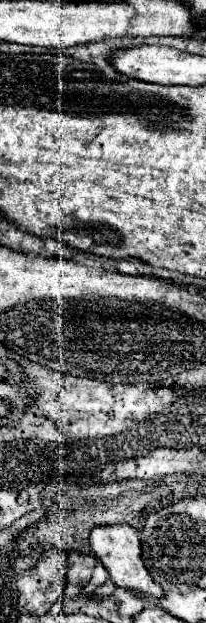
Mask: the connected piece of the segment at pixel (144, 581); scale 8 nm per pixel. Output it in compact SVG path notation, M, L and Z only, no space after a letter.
M119 523L119 525L109 525L109 527L95 527L91 531L91 549L93 553L97 555L97 559L103 563L103 567L107 569L111 581L121 587L121 589L127 589L127 591L137 591L137 593L147 593L151 595L153 599L159 599L163 597L163 589L161 585L157 585L149 571L145 569L143 565L143 559L141 559L141 543L139 543L139 535L135 529L131 529L131 525L125 525L125 523Z

